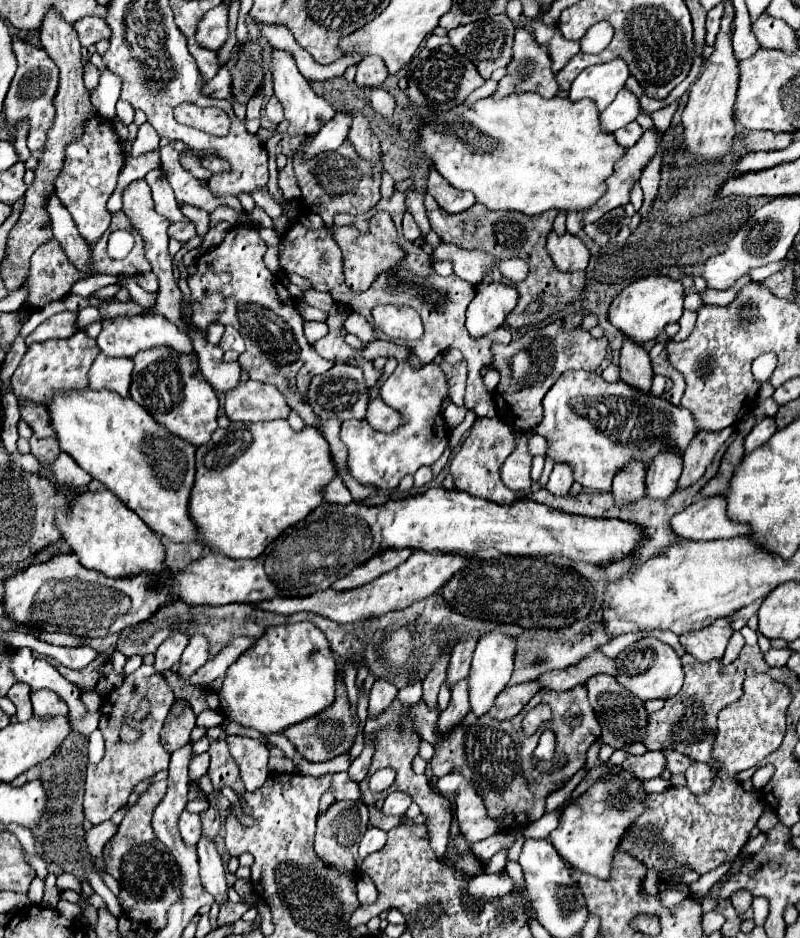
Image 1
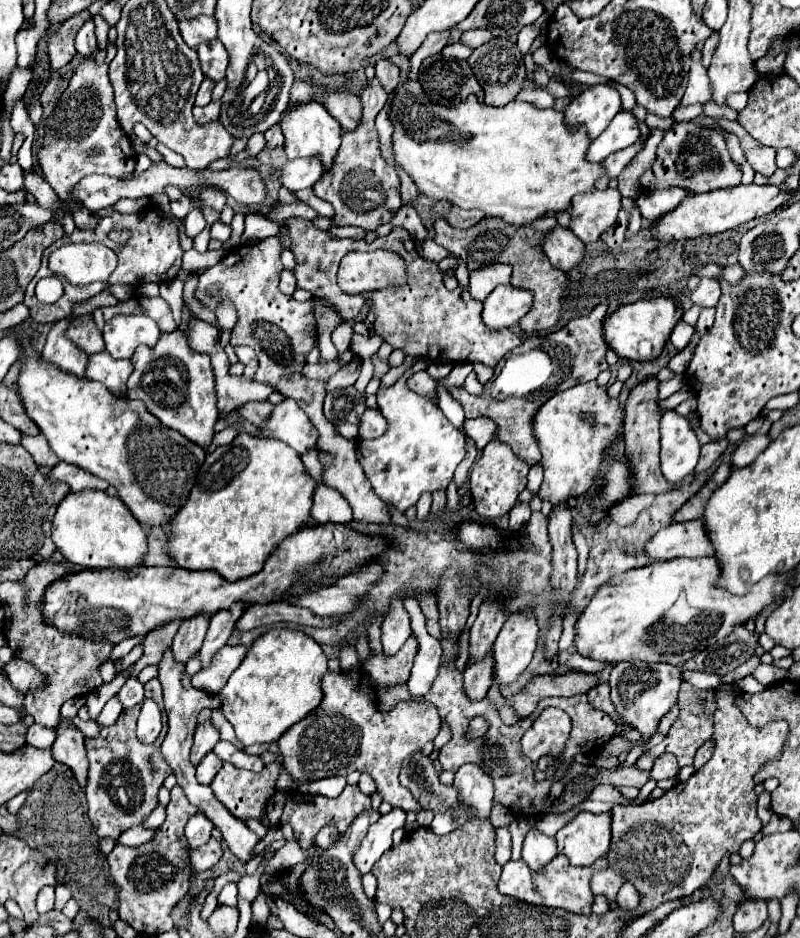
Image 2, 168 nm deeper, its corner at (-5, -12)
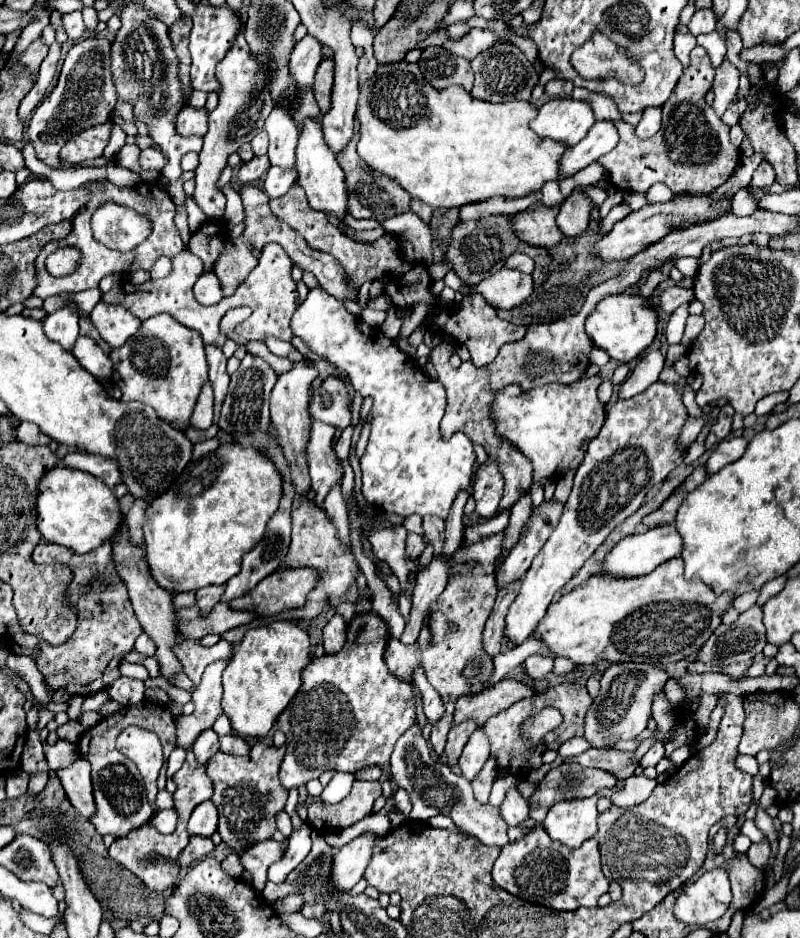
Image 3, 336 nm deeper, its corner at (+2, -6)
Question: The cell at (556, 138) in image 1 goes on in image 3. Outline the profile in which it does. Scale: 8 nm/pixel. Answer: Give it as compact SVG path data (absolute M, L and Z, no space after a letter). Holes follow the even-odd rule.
M390 62L378 64L376 80L368 90L368 82L360 84L360 100L356 110L360 122L358 154L376 172L396 180L410 196L432 208L460 208L470 202L488 200L492 196L522 198L540 190L546 180L558 180L558 160L566 146L554 140L542 140L530 130L536 108L530 102L490 104L472 98L464 88L450 86L436 90L424 82L418 64Z

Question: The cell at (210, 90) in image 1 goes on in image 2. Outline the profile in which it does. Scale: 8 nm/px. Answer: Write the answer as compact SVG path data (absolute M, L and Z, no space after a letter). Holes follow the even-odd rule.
M213 100L209 102L207 106L195 106L193 108L193 116L199 124L205 124L205 122L213 122L219 118L219 112L221 112L221 100Z

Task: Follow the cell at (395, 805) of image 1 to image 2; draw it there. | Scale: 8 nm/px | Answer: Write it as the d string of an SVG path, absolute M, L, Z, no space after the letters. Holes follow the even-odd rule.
M393 808L389 814L381 816L363 838L357 854L355 854L355 866L361 870L361 874L371 872L373 864L381 858L385 850L391 848L391 834L397 828L405 826L405 810Z

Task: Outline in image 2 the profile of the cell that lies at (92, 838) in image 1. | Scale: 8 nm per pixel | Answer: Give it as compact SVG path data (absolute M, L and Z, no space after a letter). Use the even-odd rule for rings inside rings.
M135 826L135 828L129 828L127 832L123 832L123 836L119 836L117 842L135 842L135 846L141 846L147 840L153 838L153 832L155 830L147 830L143 826Z

